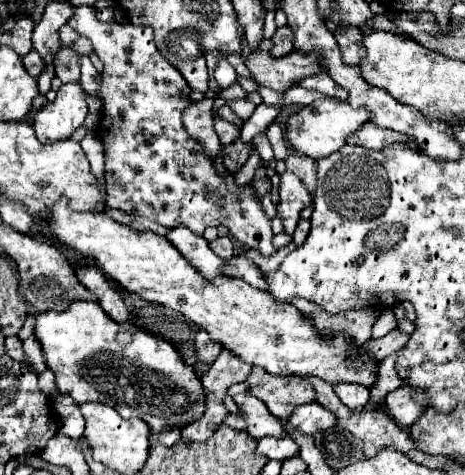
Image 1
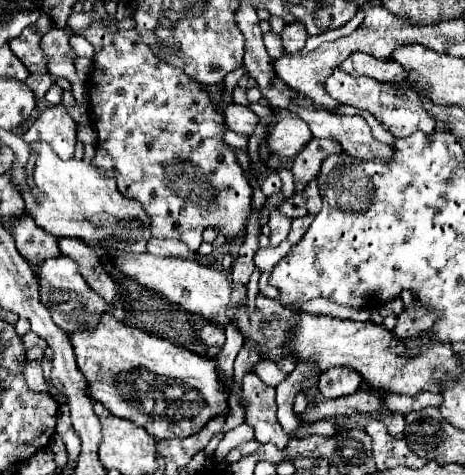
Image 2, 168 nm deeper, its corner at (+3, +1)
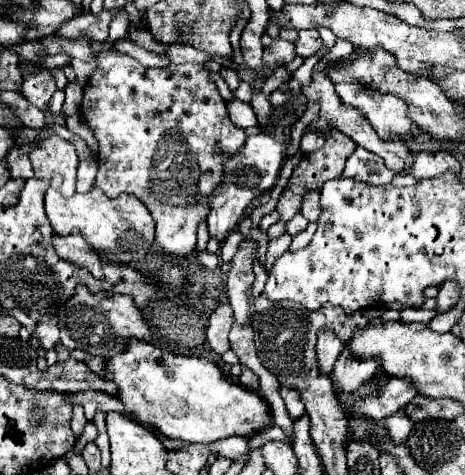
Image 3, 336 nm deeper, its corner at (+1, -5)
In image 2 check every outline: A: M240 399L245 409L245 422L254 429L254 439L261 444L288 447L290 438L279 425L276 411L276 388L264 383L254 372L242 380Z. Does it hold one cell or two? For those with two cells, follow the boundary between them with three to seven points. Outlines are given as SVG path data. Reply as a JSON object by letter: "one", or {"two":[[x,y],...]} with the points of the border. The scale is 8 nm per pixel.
{"A":"one"}

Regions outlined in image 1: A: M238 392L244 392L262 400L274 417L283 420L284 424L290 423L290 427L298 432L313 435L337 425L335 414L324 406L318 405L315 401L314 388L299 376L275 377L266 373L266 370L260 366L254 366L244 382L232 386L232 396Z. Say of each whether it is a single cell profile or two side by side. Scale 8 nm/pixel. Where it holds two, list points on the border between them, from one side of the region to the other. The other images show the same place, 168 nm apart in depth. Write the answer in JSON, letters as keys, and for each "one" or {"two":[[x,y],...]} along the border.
{"A":{"two":[[314,401],[299,405],[283,421]]}}

